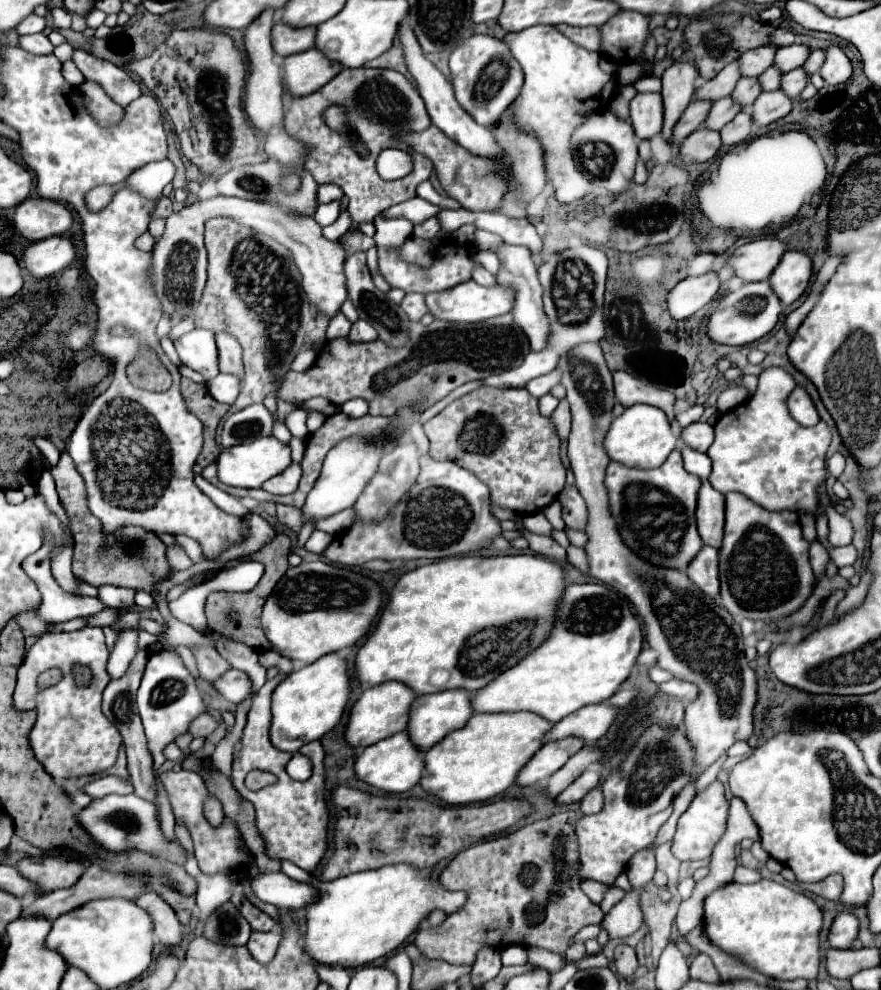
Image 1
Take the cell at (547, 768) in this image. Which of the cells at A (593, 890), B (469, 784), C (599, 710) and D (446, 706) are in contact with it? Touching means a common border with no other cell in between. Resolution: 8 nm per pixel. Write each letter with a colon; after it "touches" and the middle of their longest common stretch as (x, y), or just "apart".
A: apart
B: touches (526, 764)
C: touches (567, 737)
D: apart

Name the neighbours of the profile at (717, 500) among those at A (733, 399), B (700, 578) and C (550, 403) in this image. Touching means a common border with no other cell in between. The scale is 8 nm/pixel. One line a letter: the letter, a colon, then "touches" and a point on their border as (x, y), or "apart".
A: apart
B: touches (711, 547)
C: apart

